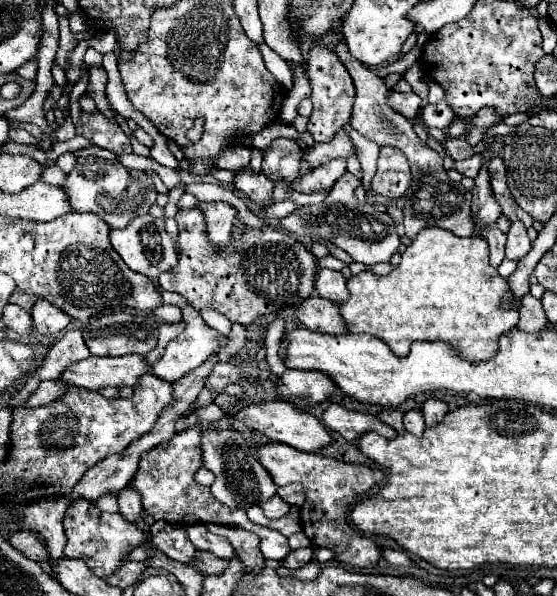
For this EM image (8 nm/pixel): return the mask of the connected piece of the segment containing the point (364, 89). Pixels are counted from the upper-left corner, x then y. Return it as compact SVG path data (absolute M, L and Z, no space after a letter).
M338 31L336 33L338 41L336 41L336 53L340 57L340 61L346 65L348 73L354 79L354 87L356 87L356 101L354 101L354 111L352 111L352 127L356 131L360 131L364 137L368 137L370 141L378 143L378 145L390 145L400 149L412 167L412 183L410 189L406 191L408 203L404 207L404 225L406 225L406 235L410 239L414 239L424 227L442 227L452 231L454 235L460 237L468 237L468 235L482 235L488 245L490 245L490 263L492 265L500 265L504 259L504 243L506 243L506 235L498 229L498 225L488 225L478 229L478 221L470 209L472 203L472 193L464 193L462 185L456 185L448 179L444 167L442 167L442 157L430 149L426 143L422 143L418 139L418 135L414 133L412 123L400 115L398 111L394 111L388 105L388 97L392 93L392 89L386 87L384 77L380 77L376 71L368 69L366 65L362 65L358 59L354 59L350 55L350 51L346 49L346 39L344 35Z

